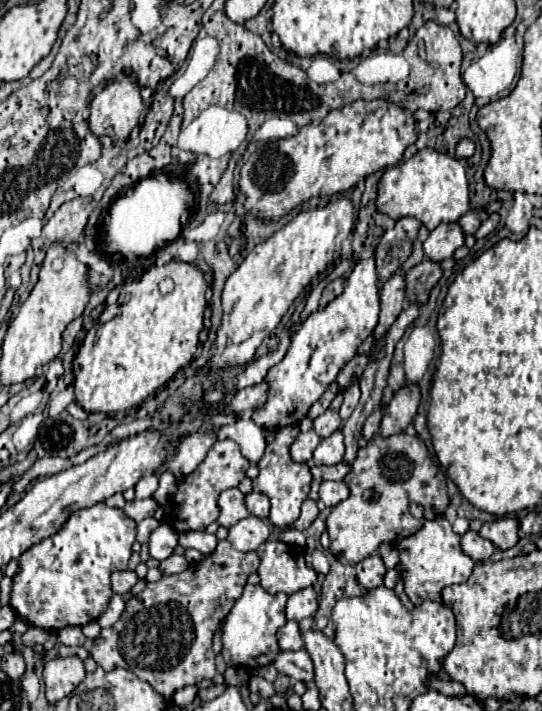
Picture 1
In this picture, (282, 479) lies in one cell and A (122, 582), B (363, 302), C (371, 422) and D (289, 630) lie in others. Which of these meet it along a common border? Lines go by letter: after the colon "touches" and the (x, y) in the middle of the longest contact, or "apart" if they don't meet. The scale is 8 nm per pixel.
A: apart
B: touches (288, 426)
C: apart
D: apart

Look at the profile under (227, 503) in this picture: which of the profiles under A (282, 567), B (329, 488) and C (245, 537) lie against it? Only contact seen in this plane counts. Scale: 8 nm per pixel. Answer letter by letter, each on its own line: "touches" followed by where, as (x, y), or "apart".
A: apart
B: apart
C: touches (237, 521)

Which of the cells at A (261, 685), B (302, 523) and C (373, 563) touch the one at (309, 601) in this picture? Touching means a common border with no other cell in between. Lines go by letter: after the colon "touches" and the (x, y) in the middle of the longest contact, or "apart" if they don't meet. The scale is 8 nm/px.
A: apart
B: apart
C: apart

